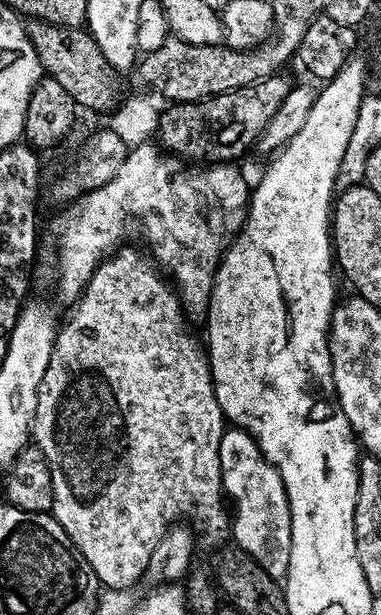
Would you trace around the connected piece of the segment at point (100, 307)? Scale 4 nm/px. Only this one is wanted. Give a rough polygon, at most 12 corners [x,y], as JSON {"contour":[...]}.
{"contour":[[116,247],[58,325],[34,447],[107,590],[226,533],[225,417],[179,293]]}

